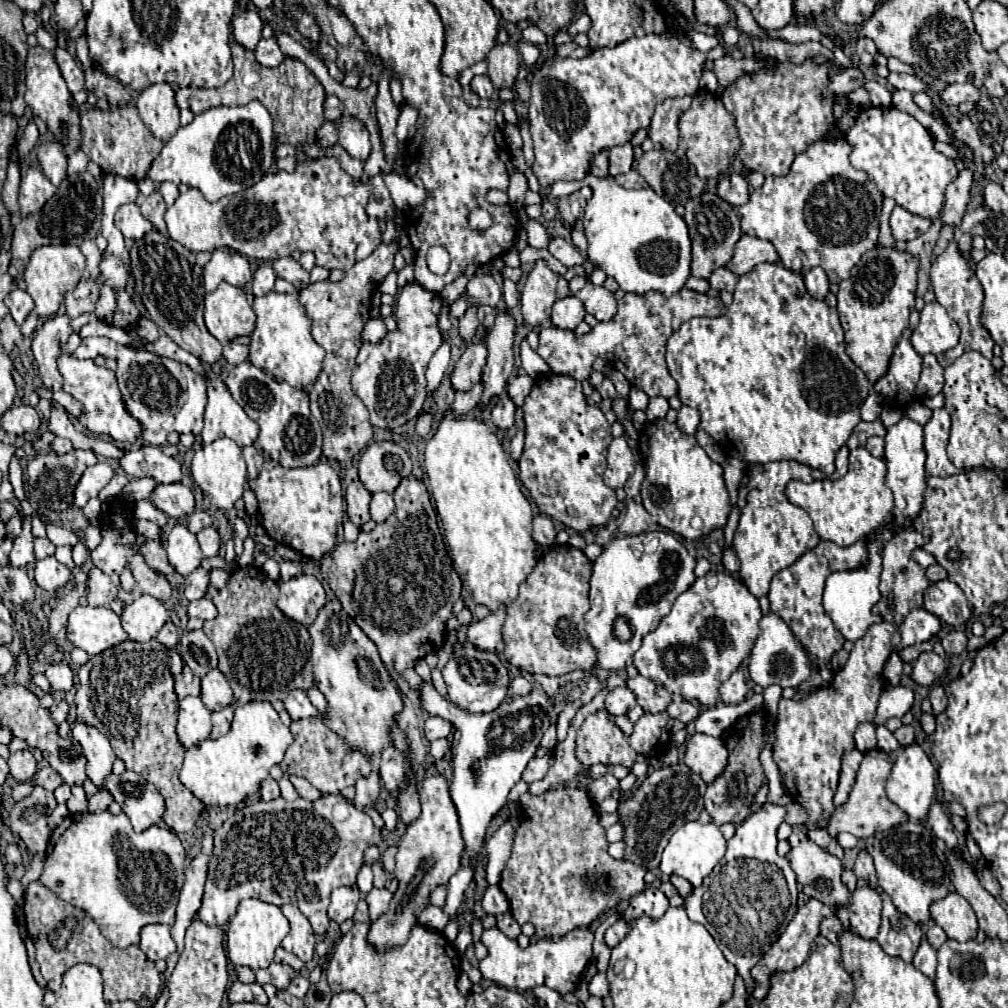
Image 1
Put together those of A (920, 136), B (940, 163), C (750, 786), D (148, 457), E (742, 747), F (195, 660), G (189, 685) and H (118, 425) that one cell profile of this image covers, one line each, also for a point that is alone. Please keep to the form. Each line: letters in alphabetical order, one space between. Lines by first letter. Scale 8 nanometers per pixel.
A B
C E
D
F
G
H

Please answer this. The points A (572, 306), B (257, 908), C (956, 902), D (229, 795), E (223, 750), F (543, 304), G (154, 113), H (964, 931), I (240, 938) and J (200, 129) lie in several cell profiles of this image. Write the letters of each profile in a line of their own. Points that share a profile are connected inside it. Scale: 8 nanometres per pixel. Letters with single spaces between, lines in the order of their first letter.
A
B I
C H
D E
F
G
J

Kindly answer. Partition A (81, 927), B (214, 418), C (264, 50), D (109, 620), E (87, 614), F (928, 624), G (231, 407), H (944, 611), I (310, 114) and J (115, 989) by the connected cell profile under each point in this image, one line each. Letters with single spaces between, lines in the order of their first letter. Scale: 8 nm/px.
A J
B G
C
D E
F
H
I

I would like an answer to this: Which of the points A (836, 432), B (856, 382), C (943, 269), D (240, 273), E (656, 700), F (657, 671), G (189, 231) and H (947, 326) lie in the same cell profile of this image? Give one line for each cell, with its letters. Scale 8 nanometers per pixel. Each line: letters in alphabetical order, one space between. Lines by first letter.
A B
C
D
E
F
G
H

